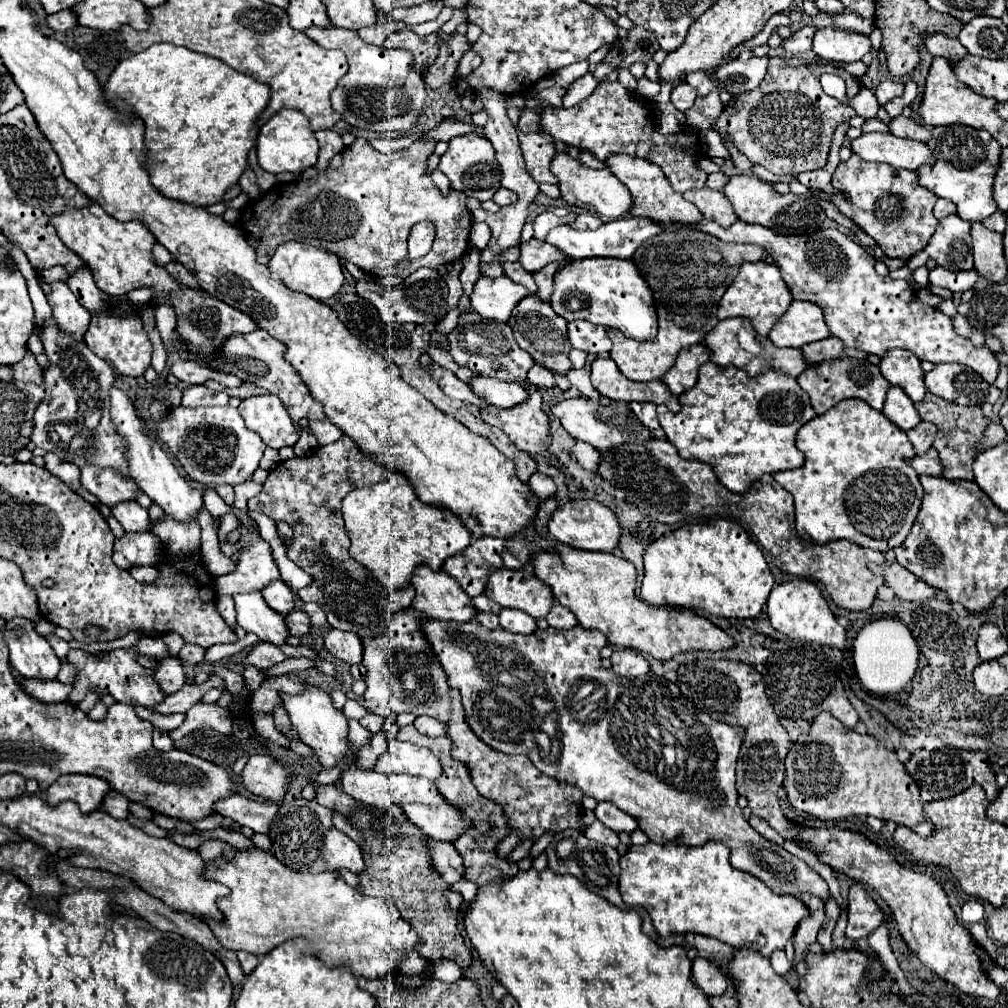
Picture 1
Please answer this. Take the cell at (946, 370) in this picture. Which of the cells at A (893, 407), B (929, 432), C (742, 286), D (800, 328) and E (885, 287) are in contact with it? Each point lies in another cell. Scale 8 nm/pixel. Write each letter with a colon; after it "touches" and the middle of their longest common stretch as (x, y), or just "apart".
A: apart
B: apart
C: apart
D: apart
E: touches (966, 367)

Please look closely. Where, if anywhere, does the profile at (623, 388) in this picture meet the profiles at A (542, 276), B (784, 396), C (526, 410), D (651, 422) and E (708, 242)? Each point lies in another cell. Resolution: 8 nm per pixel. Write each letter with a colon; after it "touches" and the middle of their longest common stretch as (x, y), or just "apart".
A: apart
B: touches (670, 408)
C: apart
D: touches (643, 402)
E: touches (629, 377)

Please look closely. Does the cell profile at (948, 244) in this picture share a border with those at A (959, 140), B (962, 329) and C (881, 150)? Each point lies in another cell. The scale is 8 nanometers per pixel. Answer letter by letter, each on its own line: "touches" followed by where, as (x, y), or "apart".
A: touches (962, 219)
B: apart
C: apart

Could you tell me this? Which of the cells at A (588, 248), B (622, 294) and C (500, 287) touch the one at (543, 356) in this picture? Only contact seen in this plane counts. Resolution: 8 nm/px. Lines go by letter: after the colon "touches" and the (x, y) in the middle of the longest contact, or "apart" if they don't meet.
A: apart
B: touches (557, 313)
C: touches (516, 305)

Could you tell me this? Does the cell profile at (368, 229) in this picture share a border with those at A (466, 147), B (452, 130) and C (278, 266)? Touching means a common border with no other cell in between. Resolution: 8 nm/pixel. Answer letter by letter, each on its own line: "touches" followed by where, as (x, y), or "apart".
A: touches (461, 191)
B: touches (429, 139)
C: touches (306, 243)

